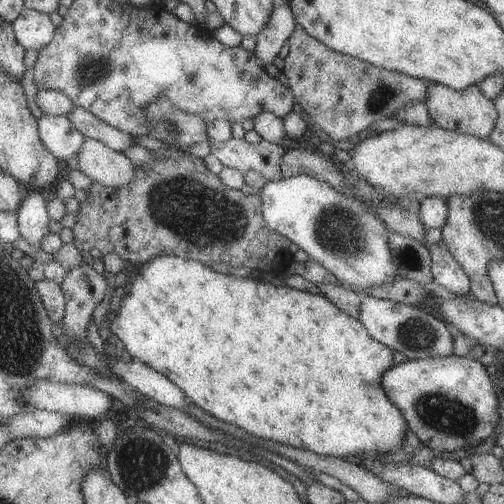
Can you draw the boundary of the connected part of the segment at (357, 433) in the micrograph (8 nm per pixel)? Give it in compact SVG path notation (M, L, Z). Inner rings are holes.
M156 256L145 264L136 267L137 272L128 276L125 282L125 298L121 300L116 314L109 320L111 332L124 345L132 359L138 360L150 366L155 372L168 378L179 390L182 390L188 400L198 407L211 414L213 418L221 420L225 424L231 424L241 428L245 434L273 440L279 444L289 444L293 448L305 448L316 456L333 456L337 458L351 458L357 454L387 454L401 447L405 436L405 419L399 409L387 400L387 396L381 390L381 374L393 366L393 354L391 349L383 346L380 342L373 340L363 324L356 318L345 314L323 295L307 294L300 290L293 290L288 286L269 286L263 282L257 282L253 278L233 278L226 274L217 274L209 270L204 264L189 259L182 259L176 256Z

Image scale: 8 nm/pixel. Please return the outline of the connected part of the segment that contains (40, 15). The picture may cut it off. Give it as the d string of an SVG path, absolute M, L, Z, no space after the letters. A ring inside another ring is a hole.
M25 8L14 22L15 34L26 50L42 51L53 42L56 30L49 14Z

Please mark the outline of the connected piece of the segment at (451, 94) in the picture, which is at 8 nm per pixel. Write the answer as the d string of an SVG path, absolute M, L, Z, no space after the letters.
M430 81L426 85L427 92L424 103L433 126L449 132L474 136L478 139L488 139L489 133L497 120L497 111L493 102L487 96L483 96L483 92L479 90L476 84L459 91Z

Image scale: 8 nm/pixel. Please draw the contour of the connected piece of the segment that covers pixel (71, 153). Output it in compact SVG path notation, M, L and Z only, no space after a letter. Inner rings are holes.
M43 114L39 120L39 134L45 146L59 159L73 163L81 152L86 136L67 116Z

